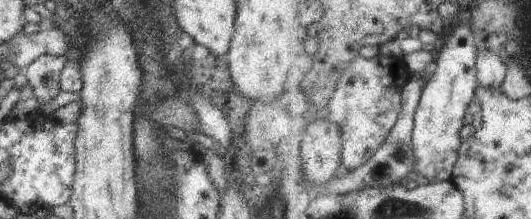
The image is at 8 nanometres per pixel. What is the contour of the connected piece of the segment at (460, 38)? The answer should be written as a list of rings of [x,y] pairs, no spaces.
[[[470,18],[460,19],[458,29],[452,29],[446,45],[439,51],[429,74],[430,79],[424,87],[424,94],[416,113],[414,145],[416,145],[416,172],[411,177],[412,183],[444,182],[454,180],[455,169],[461,161],[462,129],[466,125],[470,105],[478,95],[480,81],[478,78],[477,38]]]

